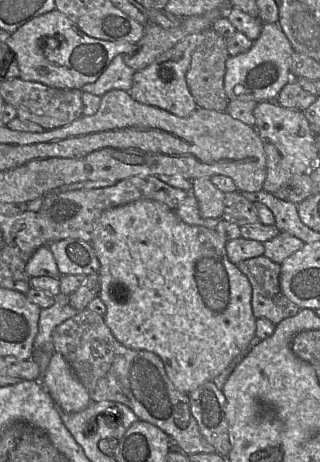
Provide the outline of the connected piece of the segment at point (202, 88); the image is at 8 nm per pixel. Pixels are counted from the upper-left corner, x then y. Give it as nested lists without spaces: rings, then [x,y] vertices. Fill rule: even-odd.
[[[212,28],[203,32],[203,40],[194,49],[186,72],[186,83],[198,107],[226,111],[229,99],[224,91],[226,61],[229,57],[226,38]]]

